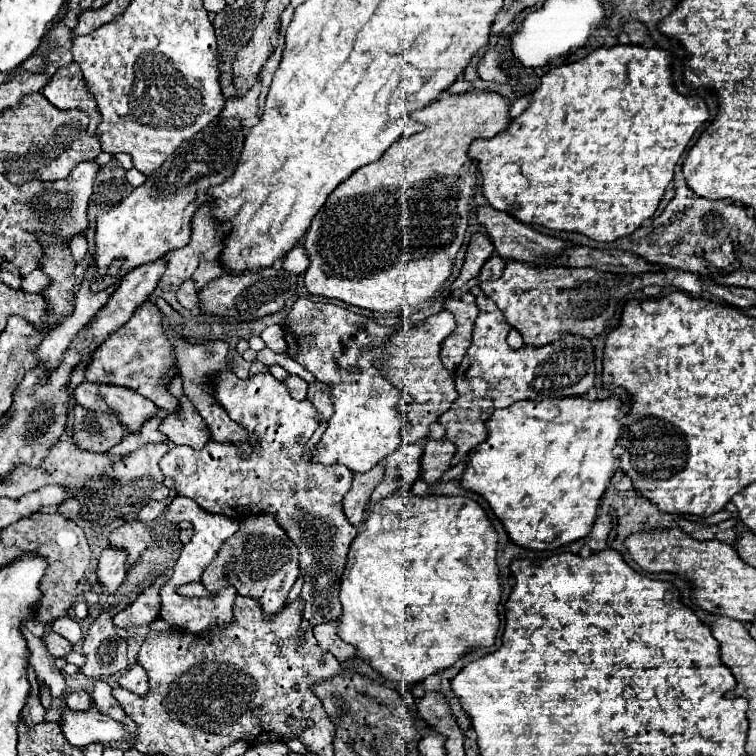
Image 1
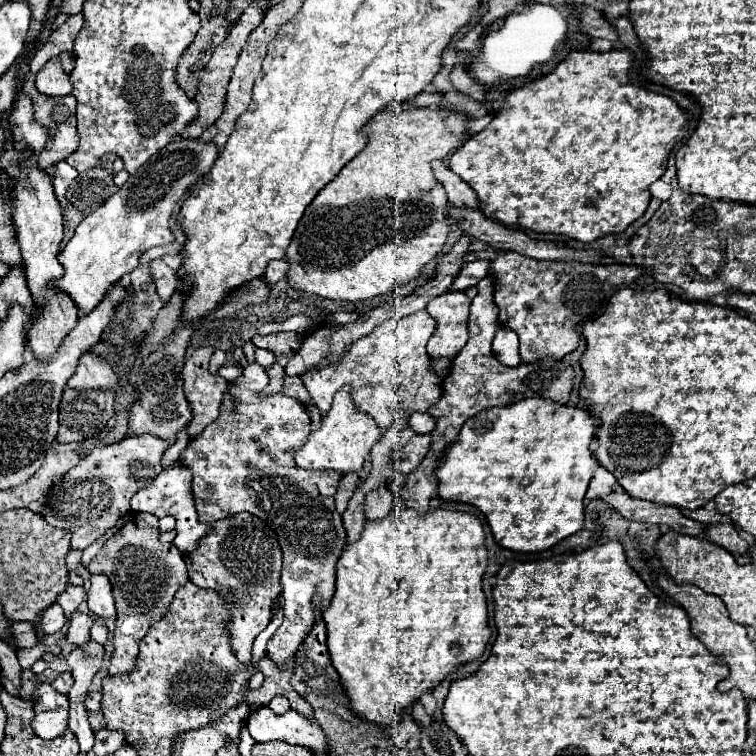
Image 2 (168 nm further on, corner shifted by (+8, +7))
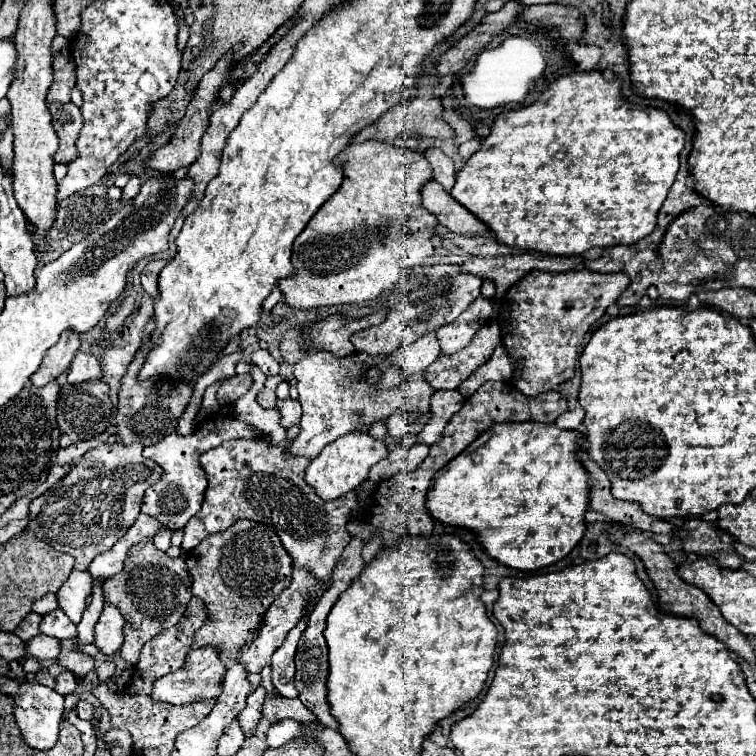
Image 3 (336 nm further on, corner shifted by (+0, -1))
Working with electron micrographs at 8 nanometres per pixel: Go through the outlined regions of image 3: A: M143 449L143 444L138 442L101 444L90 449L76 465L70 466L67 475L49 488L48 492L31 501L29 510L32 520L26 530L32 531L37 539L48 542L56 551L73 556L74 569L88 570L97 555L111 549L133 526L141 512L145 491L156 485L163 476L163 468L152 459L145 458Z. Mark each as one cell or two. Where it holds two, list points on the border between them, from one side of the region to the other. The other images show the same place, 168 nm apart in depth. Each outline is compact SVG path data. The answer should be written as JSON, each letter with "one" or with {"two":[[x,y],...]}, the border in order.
{"A":"one"}

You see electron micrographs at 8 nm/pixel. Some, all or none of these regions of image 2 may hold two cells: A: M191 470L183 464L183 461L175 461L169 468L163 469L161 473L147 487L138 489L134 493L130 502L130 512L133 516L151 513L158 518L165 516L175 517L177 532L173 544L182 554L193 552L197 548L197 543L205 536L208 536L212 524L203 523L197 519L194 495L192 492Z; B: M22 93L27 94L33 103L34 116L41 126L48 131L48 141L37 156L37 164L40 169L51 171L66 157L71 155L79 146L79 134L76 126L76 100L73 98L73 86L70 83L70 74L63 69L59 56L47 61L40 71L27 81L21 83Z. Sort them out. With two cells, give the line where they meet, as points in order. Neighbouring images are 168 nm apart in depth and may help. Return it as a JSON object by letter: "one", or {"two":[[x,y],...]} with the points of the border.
{"A":"one","B":{"two":[[33,78],[34,86],[45,94],[52,96],[69,94]]}}

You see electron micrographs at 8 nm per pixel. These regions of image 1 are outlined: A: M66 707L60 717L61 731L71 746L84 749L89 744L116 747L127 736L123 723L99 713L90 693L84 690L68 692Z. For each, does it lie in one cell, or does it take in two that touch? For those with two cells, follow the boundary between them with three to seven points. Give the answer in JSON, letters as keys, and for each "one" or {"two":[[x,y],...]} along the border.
{"A":{"two":[[66,707],[75,711],[93,708]]}}

